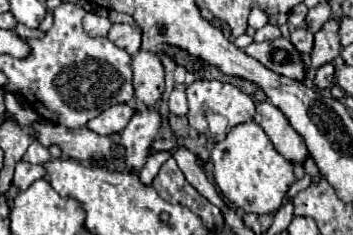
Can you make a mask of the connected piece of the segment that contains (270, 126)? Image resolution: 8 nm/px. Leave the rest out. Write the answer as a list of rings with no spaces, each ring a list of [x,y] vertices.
[[[268,100],[256,104],[254,122],[264,128],[274,148],[290,162],[304,162],[308,156],[302,136],[290,126],[288,118]]]

